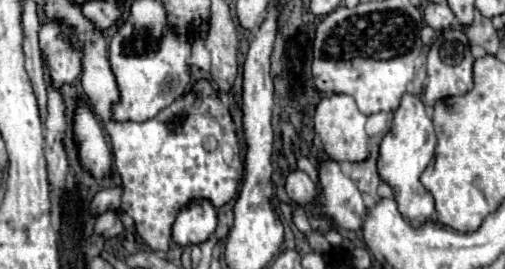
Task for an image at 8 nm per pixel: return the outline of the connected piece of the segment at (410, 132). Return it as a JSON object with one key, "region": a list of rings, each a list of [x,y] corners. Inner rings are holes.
{"region":[[[406,93],[402,97],[400,107],[394,111],[394,129],[386,133],[380,143],[378,175],[384,183],[392,187],[400,215],[410,225],[426,225],[434,219],[434,213],[436,213],[432,195],[420,183],[420,175],[432,161],[434,149],[436,149],[436,133],[432,127],[432,119],[428,117],[422,101],[416,95]]]}

